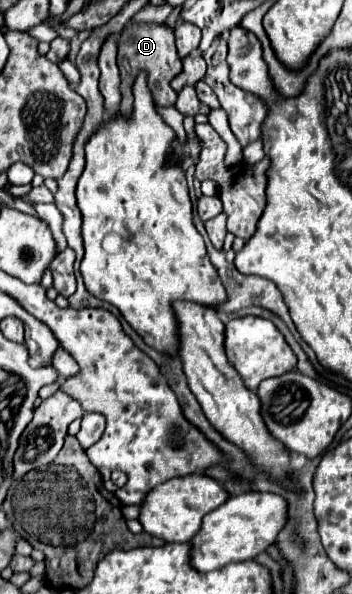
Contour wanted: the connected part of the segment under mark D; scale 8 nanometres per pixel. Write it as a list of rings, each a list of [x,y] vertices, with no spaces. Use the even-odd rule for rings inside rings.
[[[128,24],[124,32],[118,38],[118,68],[120,68],[120,90],[122,90],[122,104],[120,104],[120,114],[130,116],[132,114],[132,86],[136,82],[136,76],[140,70],[146,72],[148,88],[152,92],[152,100],[156,106],[174,106],[176,102],[176,92],[172,90],[170,82],[176,74],[182,70],[182,60],[178,58],[176,46],[174,46],[174,32],[166,28],[164,24]]]

